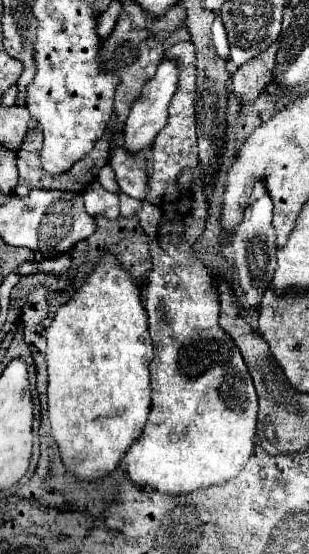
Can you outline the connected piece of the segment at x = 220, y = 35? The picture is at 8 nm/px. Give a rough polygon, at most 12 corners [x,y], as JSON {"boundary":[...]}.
{"boundary":[[219,16],[213,22],[213,46],[229,59],[229,41]]}

